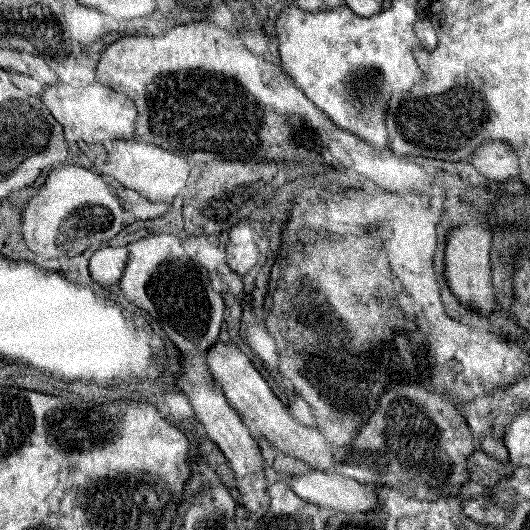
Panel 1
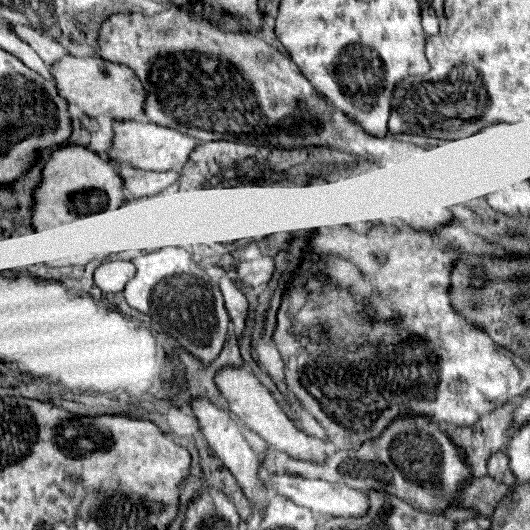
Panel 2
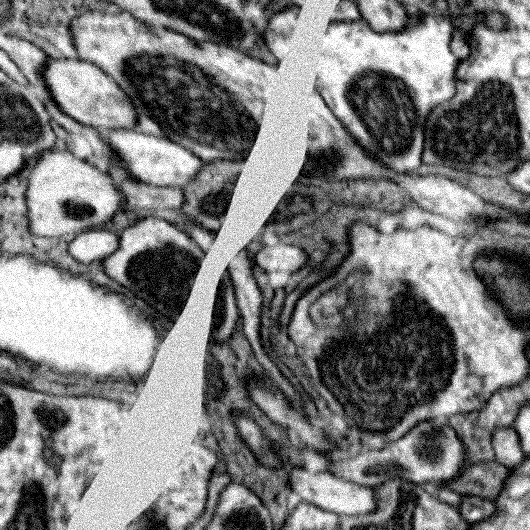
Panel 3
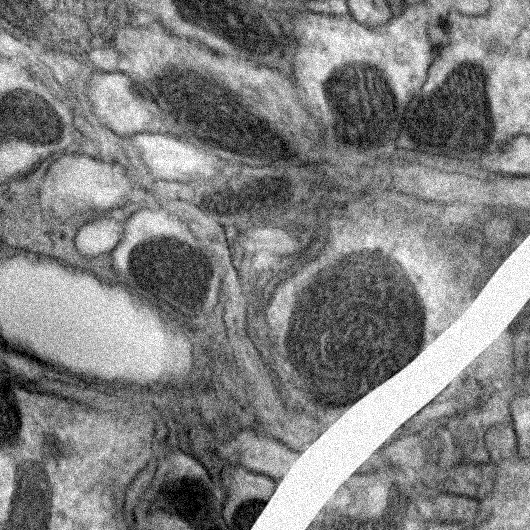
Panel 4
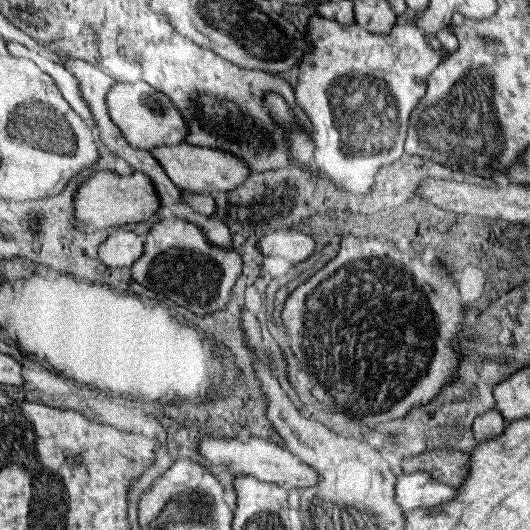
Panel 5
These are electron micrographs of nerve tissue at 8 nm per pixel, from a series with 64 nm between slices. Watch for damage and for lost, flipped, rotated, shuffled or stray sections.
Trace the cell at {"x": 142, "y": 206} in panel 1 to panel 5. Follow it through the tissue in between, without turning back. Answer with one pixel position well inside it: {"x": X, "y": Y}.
{"x": 202, "y": 204}

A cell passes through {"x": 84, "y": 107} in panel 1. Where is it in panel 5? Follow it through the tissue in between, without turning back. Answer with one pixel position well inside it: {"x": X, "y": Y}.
{"x": 146, "y": 119}

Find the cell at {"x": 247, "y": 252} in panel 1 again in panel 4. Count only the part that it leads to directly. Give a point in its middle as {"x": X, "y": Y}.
{"x": 278, "y": 241}

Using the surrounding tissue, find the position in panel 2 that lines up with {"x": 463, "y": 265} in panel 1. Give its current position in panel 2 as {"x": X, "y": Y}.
{"x": 469, "y": 288}

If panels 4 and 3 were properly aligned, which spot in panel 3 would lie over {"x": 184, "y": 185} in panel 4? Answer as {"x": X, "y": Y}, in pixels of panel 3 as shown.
{"x": 186, "y": 190}

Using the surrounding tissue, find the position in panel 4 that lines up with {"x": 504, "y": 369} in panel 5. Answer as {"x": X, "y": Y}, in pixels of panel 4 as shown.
{"x": 518, "y": 380}

